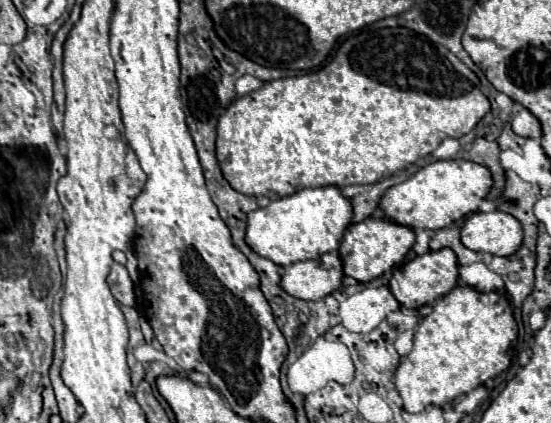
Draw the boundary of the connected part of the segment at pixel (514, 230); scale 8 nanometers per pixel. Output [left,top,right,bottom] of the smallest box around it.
[460,210,522,256]

